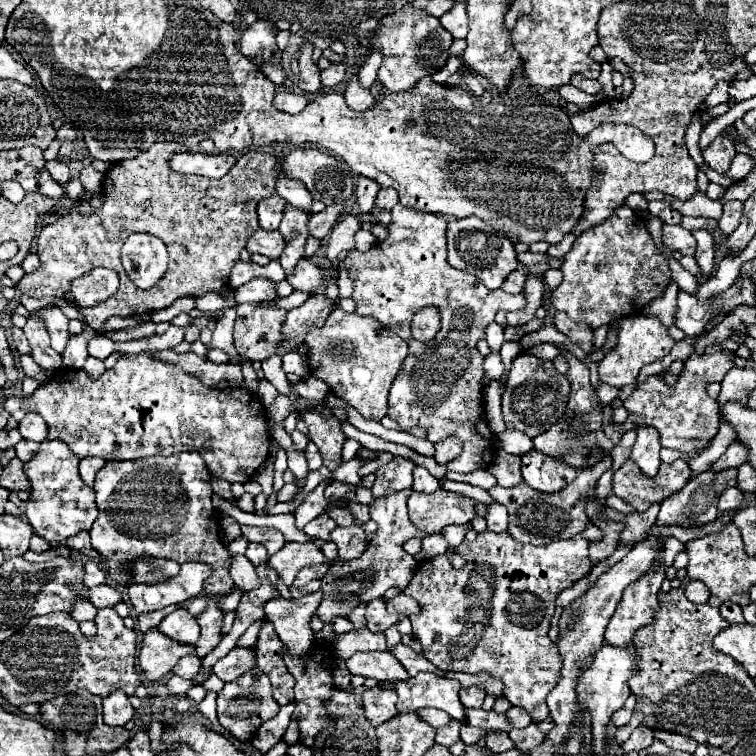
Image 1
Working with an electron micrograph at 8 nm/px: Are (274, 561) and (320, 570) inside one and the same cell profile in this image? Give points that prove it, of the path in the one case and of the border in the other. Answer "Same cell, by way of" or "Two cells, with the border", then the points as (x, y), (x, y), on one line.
Two cells, with the border (293, 585), (295, 576), (303, 568), (322, 564), (326, 560)

